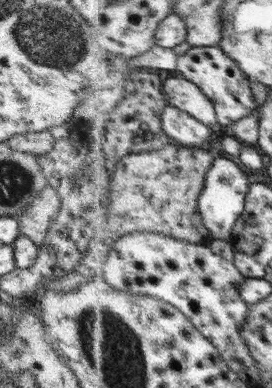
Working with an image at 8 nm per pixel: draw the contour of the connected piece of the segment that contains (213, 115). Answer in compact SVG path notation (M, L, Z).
M166 76L164 92L169 105L176 106L206 124L219 122L217 108L198 83L190 79Z

